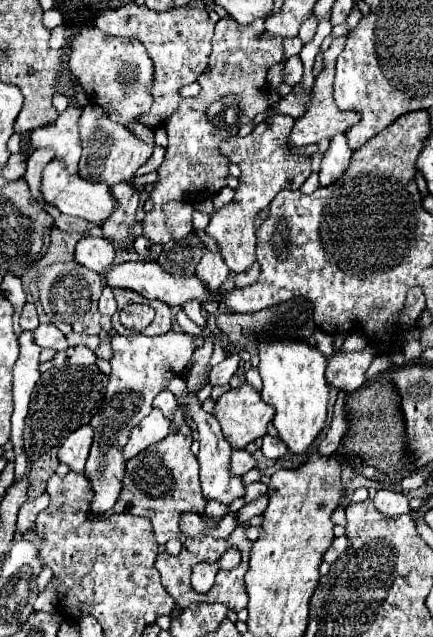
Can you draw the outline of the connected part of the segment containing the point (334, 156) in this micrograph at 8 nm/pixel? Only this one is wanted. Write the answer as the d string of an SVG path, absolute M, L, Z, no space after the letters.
M338 134L330 140L330 146L322 158L322 168L320 168L320 184L322 186L328 186L332 184L334 180L338 180L348 164L350 164L350 158L352 158L352 150L346 142L346 136L344 134Z

